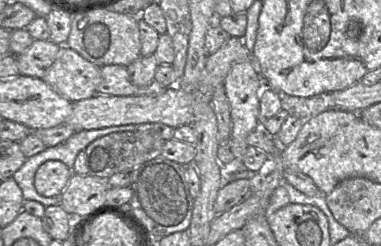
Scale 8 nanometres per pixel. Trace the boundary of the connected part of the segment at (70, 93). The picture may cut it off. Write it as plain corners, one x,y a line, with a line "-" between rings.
64,45
42,80
70,102
77,102
97,94
101,67

